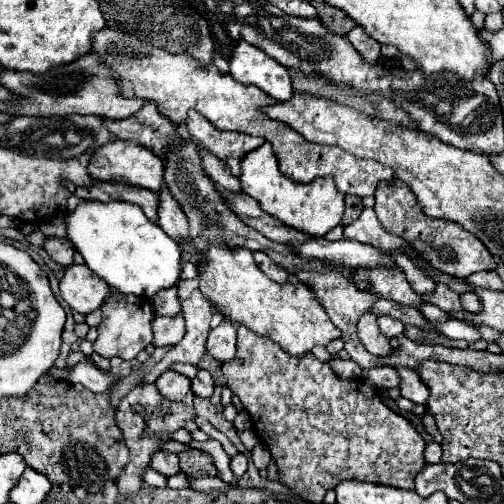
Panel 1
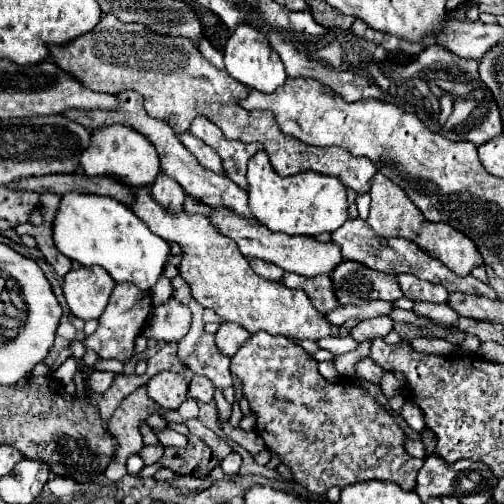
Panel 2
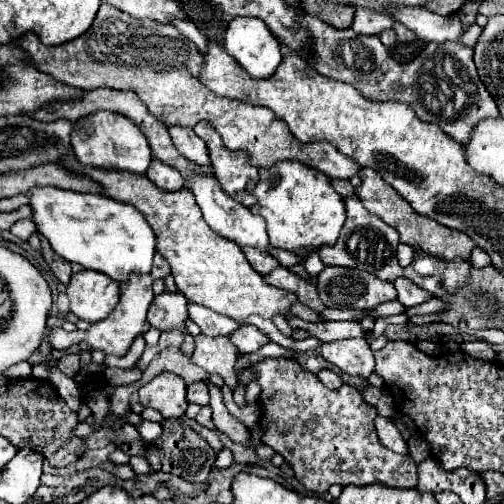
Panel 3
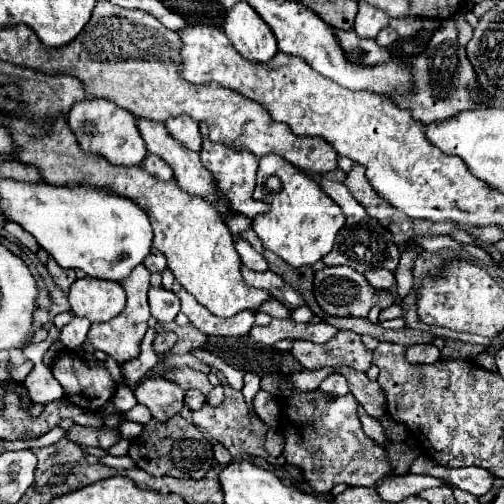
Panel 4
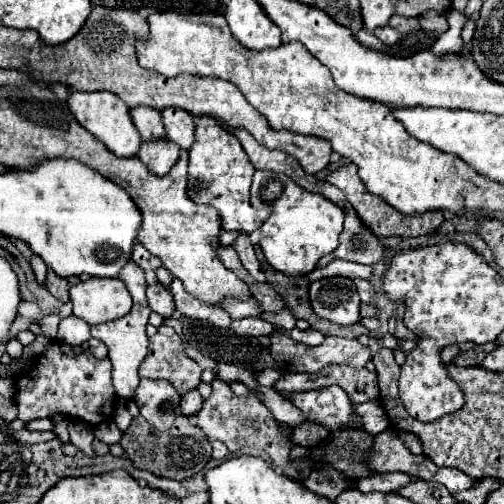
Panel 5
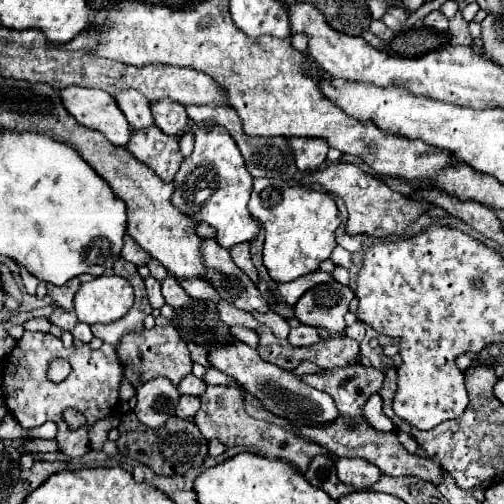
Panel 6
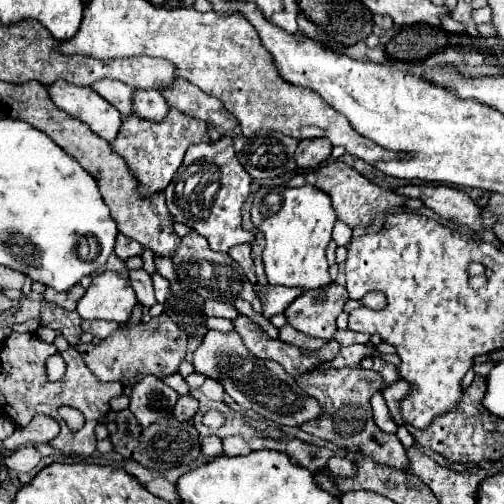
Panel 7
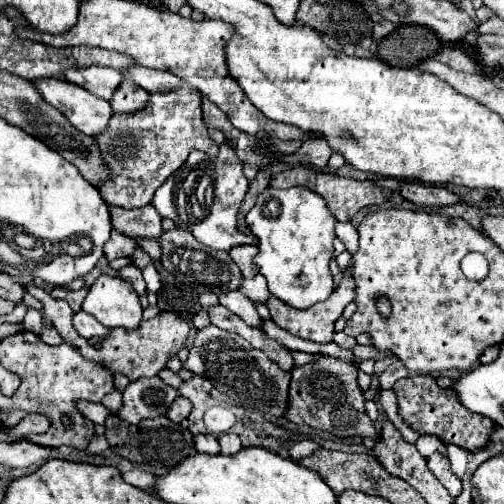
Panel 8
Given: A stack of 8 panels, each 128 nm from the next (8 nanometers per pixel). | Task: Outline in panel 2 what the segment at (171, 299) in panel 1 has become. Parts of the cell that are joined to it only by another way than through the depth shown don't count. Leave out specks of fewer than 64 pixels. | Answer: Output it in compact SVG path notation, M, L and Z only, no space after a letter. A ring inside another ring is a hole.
M160 276L160 280L156 282L156 288L152 288L152 304L160 306L166 304L174 294L174 288L170 284L170 280L166 276Z

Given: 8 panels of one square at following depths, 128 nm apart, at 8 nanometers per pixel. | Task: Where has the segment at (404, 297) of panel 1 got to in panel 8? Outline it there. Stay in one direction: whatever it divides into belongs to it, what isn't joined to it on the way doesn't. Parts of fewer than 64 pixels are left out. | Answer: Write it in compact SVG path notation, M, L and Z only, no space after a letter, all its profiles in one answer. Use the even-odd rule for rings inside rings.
M344 272L344 274L346 276L342 278L340 286L330 294L328 300L324 300L320 304L314 304L312 308L306 308L306 310L292 308L290 304L278 300L276 296L270 298L268 300L268 310L270 310L272 320L280 328L284 328L284 330L288 330L288 332L292 332L292 334L296 334L300 338L306 338L306 340L312 340L312 342L330 342L332 340L332 332L334 332L334 322L342 316L342 310L354 300L354 284L352 284L352 278L350 278L348 272Z

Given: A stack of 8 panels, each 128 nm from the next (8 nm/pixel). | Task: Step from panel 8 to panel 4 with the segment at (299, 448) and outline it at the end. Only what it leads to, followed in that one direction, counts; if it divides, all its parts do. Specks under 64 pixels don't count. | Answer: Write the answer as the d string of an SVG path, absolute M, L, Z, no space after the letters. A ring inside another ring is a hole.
M404 474L392 480L386 480L384 484L380 484L380 488L376 488L376 492L386 502L400 502L400 500L406 500L408 496L420 494L428 486L446 486L446 484L448 484L446 480L434 478L428 474Z

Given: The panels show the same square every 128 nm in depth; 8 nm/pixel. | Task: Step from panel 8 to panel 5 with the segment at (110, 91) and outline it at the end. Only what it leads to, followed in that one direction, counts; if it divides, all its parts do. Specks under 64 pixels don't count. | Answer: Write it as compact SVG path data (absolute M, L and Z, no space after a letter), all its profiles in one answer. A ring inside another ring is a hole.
M134 108L134 110L130 110L130 116L144 142L168 140L160 112L156 112L152 108Z

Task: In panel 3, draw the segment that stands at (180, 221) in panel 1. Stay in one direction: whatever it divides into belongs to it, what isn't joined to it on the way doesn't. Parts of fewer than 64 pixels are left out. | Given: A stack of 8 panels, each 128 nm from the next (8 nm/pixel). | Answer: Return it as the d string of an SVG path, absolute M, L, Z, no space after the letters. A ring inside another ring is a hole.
M154 160L154 164L148 168L146 176L164 192L178 192L184 188L184 180L180 176L180 172L176 172L174 168L162 164L160 160Z

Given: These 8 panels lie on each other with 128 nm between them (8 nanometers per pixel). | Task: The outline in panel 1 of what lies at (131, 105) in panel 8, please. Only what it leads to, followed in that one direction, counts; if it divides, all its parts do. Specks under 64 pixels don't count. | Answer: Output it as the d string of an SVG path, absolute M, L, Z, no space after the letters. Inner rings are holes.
M200 148L200 156L202 156L202 164L204 164L204 170L208 172L208 176L220 184L224 190L228 190L230 194L238 194L242 188L240 188L240 180L222 164L222 160L218 160L216 156L212 156L206 148Z

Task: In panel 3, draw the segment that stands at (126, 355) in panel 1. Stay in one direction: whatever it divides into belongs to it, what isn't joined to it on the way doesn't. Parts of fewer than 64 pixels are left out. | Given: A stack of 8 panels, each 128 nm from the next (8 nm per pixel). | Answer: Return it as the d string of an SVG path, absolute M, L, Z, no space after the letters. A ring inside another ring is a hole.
M140 276L140 280L128 280L128 284L120 284L120 302L116 304L116 308L108 314L108 318L92 324L86 332L80 332L80 330L74 330L74 332L64 332L62 328L54 328L50 330L50 344L56 348L56 350L66 350L70 348L72 344L80 344L80 342L86 342L92 350L100 350L104 354L114 354L114 356L124 356L132 344L132 340L138 336L138 334L144 334L150 324L146 320L146 312L148 312L148 306L152 304L154 300L154 294L152 294L152 278L150 276Z

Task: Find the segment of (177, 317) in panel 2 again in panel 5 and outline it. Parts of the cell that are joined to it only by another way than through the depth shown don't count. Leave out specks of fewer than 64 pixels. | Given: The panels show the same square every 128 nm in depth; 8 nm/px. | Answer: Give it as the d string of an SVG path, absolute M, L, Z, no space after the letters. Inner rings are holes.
M162 284L148 286L146 296L148 296L148 304L150 304L152 312L160 314L162 318L170 318L170 316L172 316L172 312L176 310L176 304L174 304L172 294L170 294L170 292L168 292L168 288L164 288Z

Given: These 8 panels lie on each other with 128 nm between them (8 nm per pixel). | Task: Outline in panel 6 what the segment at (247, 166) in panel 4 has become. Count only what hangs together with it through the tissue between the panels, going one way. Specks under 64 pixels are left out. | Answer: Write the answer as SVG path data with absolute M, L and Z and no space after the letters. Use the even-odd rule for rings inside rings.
M204 126L194 134L194 152L182 162L176 178L176 192L172 204L196 222L206 222L216 228L218 244L232 248L234 244L254 240L260 232L260 222L250 216L248 200L252 190L252 176L244 164L244 158L228 132L220 126Z

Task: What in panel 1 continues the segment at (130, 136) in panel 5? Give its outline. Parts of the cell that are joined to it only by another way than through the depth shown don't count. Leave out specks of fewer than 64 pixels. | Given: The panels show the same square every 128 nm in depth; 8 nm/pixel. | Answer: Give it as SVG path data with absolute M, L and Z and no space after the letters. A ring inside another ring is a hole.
M112 140L112 142L104 144L100 150L96 150L88 164L88 172L94 180L100 180L100 182L122 182L122 184L146 188L152 192L158 192L164 186L162 160L154 152L146 150L140 144L134 144L130 140Z

